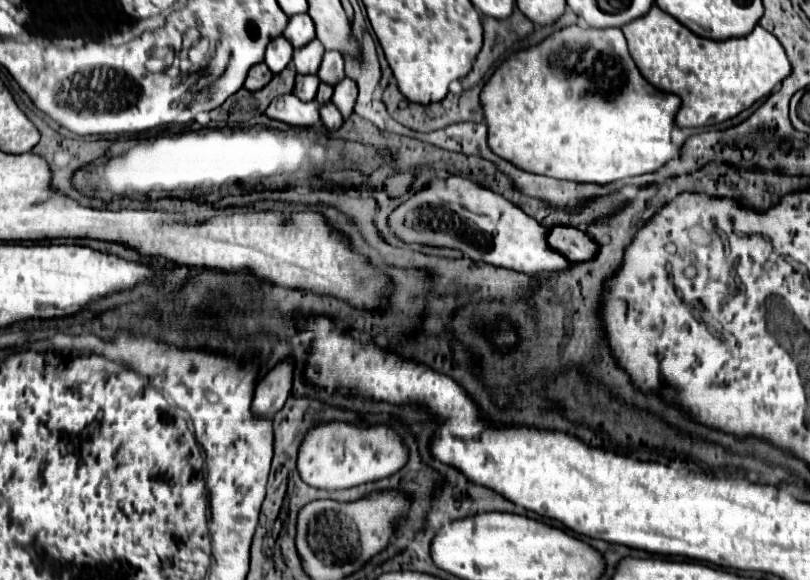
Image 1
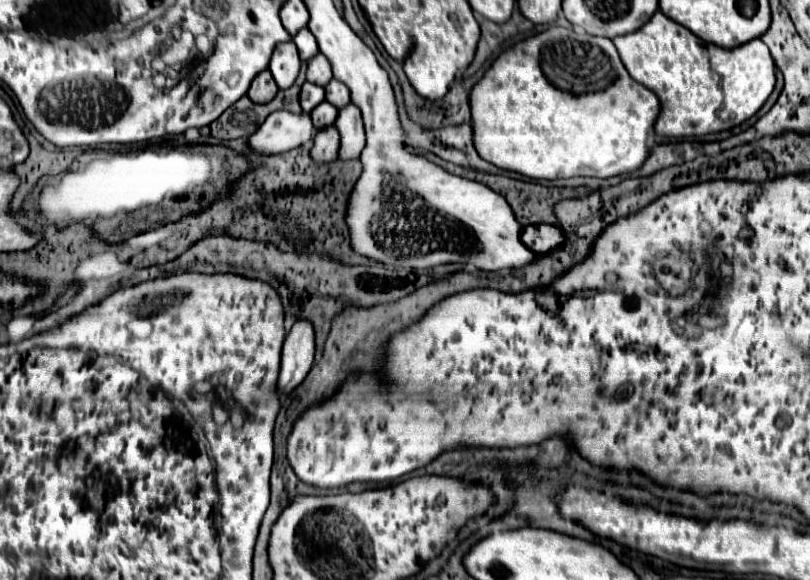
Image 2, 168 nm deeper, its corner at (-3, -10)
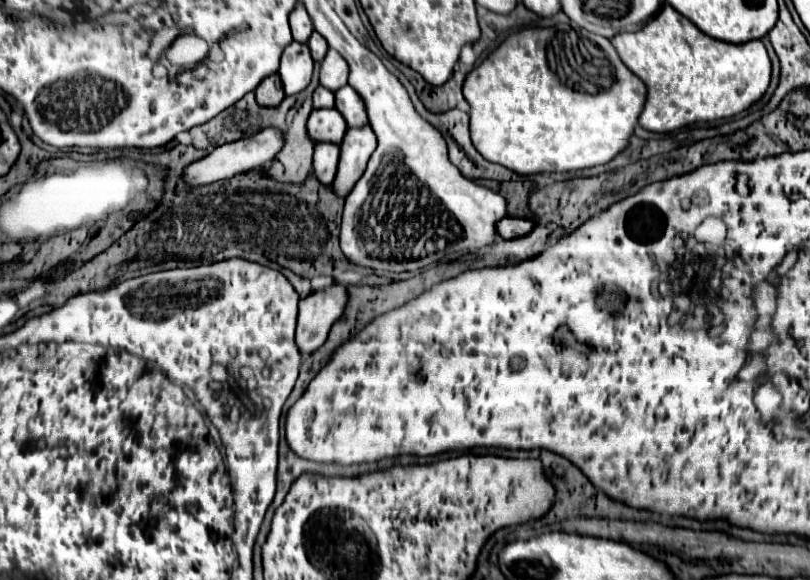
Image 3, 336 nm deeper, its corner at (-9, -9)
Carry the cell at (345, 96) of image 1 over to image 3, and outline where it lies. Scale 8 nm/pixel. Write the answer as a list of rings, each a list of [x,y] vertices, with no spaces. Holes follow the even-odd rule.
[[[371,127],[363,129],[347,129],[345,139],[341,143],[341,157],[339,157],[339,169],[337,177],[333,181],[333,193],[337,197],[347,197],[353,189],[353,185],[363,175],[363,169],[367,167],[367,161],[371,153],[375,151],[375,133]]]

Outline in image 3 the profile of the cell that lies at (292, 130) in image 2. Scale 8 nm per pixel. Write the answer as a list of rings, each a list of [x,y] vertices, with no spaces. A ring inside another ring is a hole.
[[[263,129],[263,131],[259,131],[253,137],[239,139],[235,143],[225,143],[225,145],[219,145],[219,147],[209,149],[205,157],[189,163],[183,169],[181,179],[187,185],[191,185],[191,187],[193,185],[211,185],[215,181],[223,181],[223,179],[229,179],[229,177],[235,177],[235,175],[241,175],[241,173],[259,169],[261,165],[269,163],[271,157],[275,157],[275,153],[279,151],[279,147],[283,147],[283,135],[277,129]]]

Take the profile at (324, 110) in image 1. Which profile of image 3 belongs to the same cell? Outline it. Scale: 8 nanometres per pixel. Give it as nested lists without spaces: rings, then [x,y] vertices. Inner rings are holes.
[[[317,143],[313,155],[313,173],[323,185],[331,185],[337,173],[339,147],[333,143]]]

